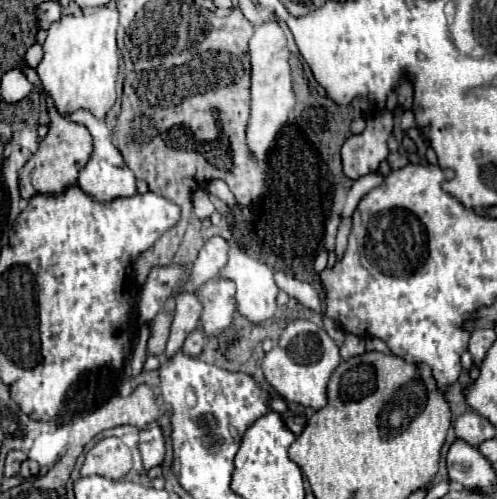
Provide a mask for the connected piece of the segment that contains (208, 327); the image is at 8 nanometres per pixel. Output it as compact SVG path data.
M224 277L210 279L198 289L198 299L202 303L200 329L206 337L220 337L232 325L234 315L238 315L238 305L234 301L234 283Z

